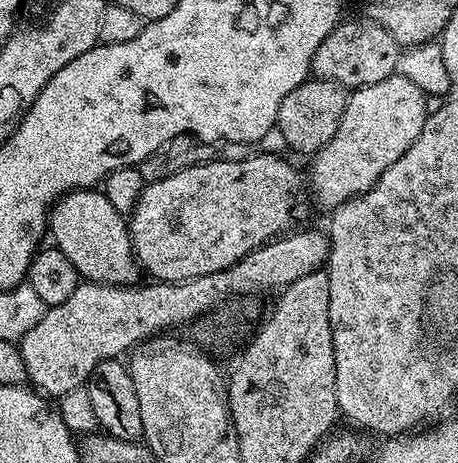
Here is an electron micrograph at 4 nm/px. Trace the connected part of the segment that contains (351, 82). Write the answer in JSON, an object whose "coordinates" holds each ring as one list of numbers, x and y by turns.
{"coordinates":[[370,20,364,22,340,21,339,25,321,40,321,48,313,52,311,74,335,82,344,88,377,84,377,80,385,80,395,73,395,65,401,53,397,40,381,24]]}

